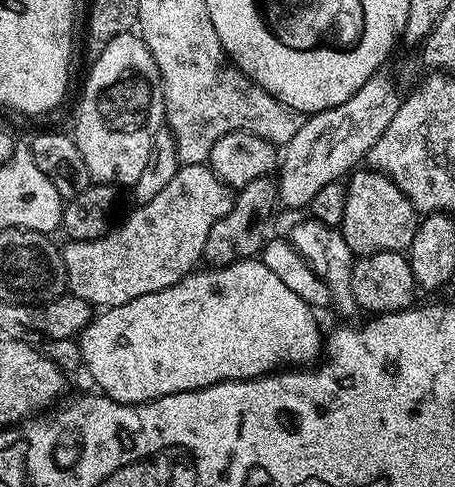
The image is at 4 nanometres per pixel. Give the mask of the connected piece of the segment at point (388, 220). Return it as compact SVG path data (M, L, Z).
M373 169L362 170L355 170L346 183L348 205L344 207L340 230L344 241L348 241L348 249L356 257L407 250L420 222L418 212L410 198L387 175Z

